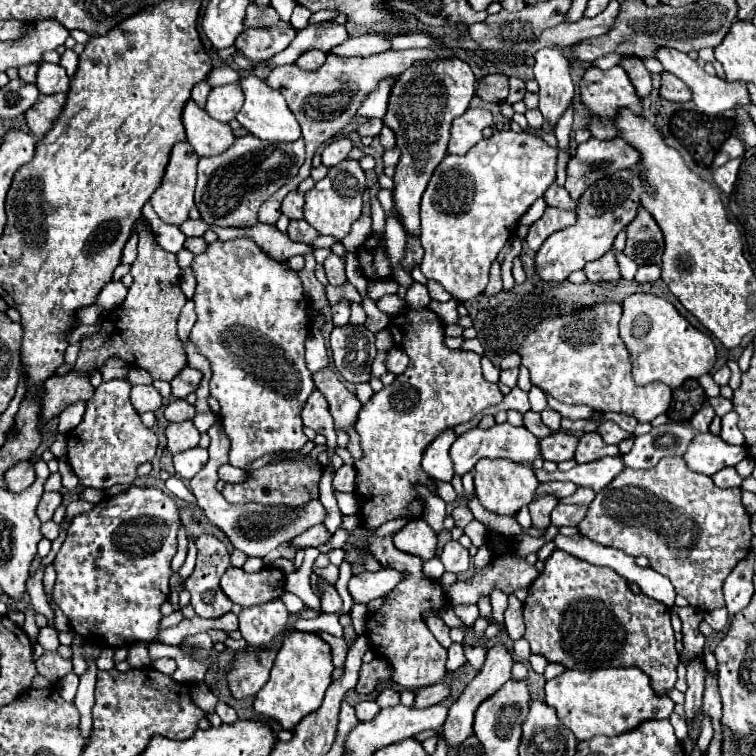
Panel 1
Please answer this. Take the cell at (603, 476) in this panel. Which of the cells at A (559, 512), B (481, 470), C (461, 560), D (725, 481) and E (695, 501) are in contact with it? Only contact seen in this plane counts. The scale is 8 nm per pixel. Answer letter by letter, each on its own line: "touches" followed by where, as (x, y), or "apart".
A: apart
B: touches (535, 476)
C: apart
D: apart
E: touches (610, 481)

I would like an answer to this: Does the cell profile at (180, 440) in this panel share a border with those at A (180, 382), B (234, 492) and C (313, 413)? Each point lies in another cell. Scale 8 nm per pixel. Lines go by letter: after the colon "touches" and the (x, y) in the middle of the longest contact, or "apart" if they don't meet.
A: apart
B: apart
C: apart

